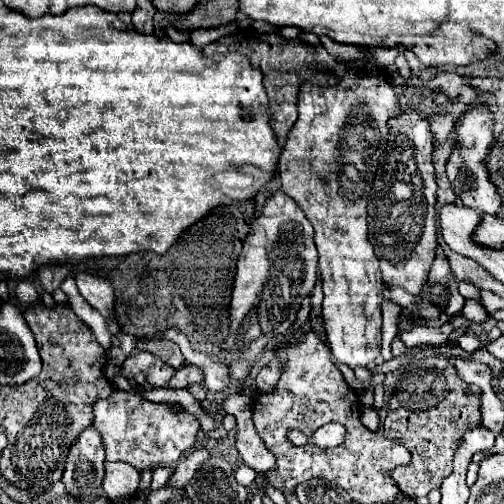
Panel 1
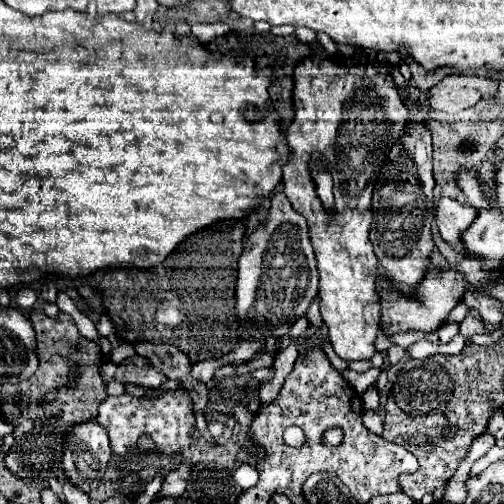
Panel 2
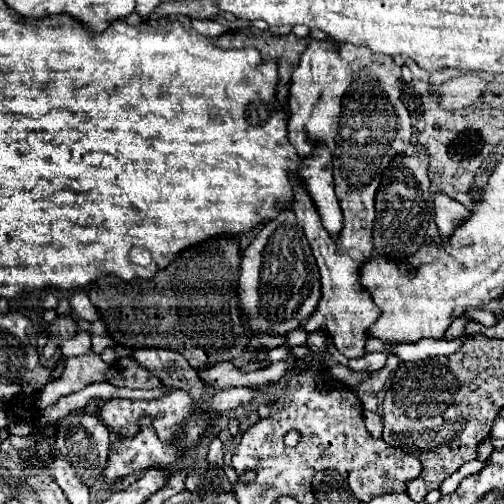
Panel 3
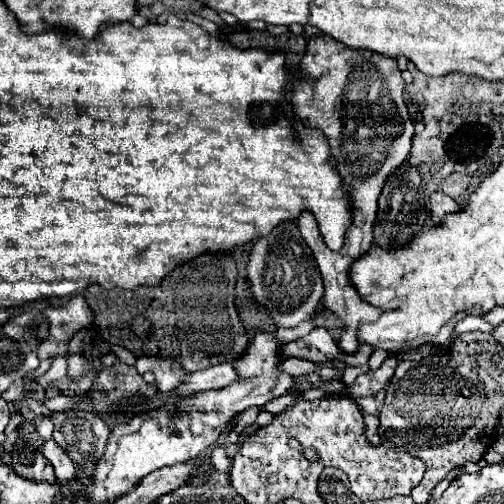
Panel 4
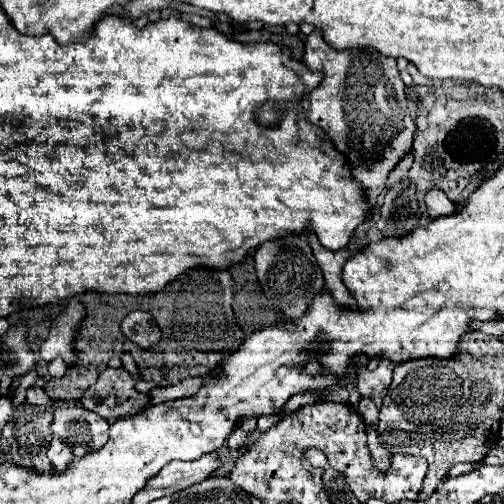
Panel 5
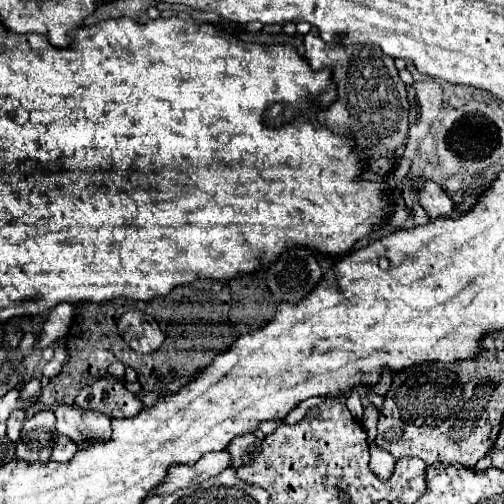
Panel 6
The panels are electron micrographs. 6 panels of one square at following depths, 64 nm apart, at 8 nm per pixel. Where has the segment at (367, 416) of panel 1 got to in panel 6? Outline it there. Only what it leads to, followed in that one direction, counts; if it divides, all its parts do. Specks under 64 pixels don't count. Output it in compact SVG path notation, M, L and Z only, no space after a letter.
M376 442L370 444L370 470L378 478L382 478L382 480L390 478L390 474L394 470L394 464L396 464L396 458L388 450L380 448Z

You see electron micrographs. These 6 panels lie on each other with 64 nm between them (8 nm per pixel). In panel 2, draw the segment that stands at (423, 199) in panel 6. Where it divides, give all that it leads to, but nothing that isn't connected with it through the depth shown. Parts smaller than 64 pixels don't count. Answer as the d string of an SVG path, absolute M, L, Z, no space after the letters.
M440 198L436 206L436 224L440 230L440 236L444 242L456 250L458 254L466 256L466 246L462 240L464 230L470 228L470 224L476 220L478 210L472 206L458 204L452 198Z

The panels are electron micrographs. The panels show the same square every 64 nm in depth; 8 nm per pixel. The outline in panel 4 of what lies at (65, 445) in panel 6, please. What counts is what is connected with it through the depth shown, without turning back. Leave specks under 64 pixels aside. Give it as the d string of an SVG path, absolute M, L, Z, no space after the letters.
M48 440L44 444L44 456L50 460L50 464L54 466L54 472L56 472L56 478L60 484L68 486L76 480L76 464L68 458L68 454L64 450L60 450L58 444L54 444L54 440Z

